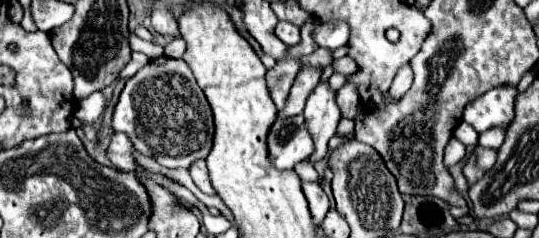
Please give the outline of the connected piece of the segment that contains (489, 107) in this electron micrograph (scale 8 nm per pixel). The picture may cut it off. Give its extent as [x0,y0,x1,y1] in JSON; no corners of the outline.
[462,86,516,134]

